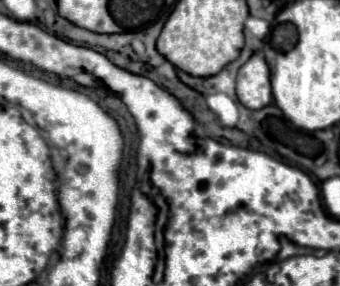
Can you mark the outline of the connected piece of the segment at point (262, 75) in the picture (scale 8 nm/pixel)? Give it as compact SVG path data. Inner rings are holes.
M252 55L246 65L240 67L236 79L238 101L248 109L262 109L272 103L270 69L262 55Z

